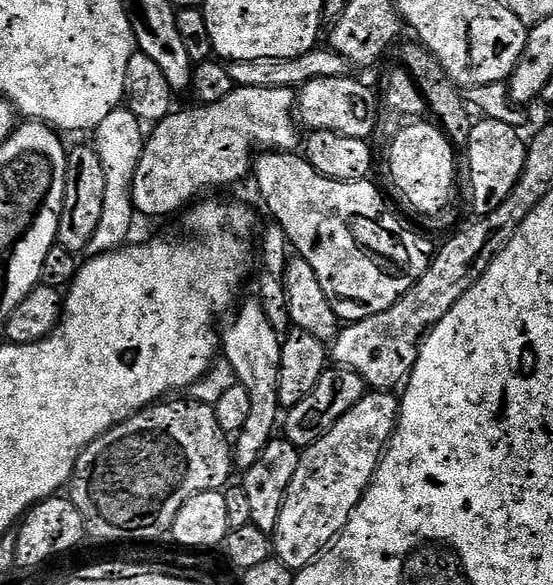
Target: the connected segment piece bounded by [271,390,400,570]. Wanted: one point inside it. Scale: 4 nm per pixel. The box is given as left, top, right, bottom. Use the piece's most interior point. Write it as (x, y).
(333, 473)

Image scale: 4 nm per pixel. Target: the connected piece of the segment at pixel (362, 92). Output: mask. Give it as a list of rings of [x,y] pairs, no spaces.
[[[351,75],[338,78],[318,78],[305,84],[298,92],[298,120],[312,132],[333,132],[346,138],[368,140],[376,128],[378,96]]]

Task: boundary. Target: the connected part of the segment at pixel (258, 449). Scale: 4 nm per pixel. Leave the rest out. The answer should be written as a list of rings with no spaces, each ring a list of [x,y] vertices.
[[[255,302],[256,304],[244,304],[240,308],[240,313],[236,316],[236,321],[233,322],[232,325],[229,326],[228,329],[223,329],[222,332],[222,356],[223,359],[228,361],[228,365],[232,367],[234,370],[234,374],[236,375],[238,383],[240,383],[243,388],[246,390],[246,394],[250,394],[250,419],[246,422],[246,426],[242,426],[242,430],[235,437],[234,440],[234,464],[237,469],[247,470],[248,468],[254,466],[256,462],[258,462],[258,458],[262,454],[262,450],[266,450],[266,446],[270,443],[272,439],[274,439],[275,430],[278,428],[278,421],[282,416],[282,409],[280,407],[280,399],[278,398],[278,374],[280,373],[280,346],[282,343],[281,333],[276,332],[274,330],[274,326],[270,326],[270,322],[268,321],[268,314],[264,310],[263,303]]]

